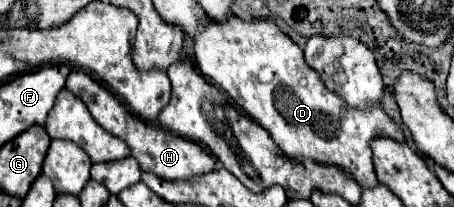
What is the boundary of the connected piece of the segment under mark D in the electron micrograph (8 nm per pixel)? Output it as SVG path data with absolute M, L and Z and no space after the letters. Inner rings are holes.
M238 16L228 18L224 24L212 22L204 32L194 36L194 56L200 74L208 78L214 86L220 86L234 100L234 106L238 110L242 110L248 118L266 128L286 156L308 158L318 164L338 166L342 172L354 178L360 188L370 190L378 186L370 142L374 138L392 138L396 142L404 142L404 132L386 116L382 108L372 106L368 110L354 110L348 108L340 96L334 96L334 92L326 90L318 74L304 62L302 48L298 48L272 22L244 22Z

